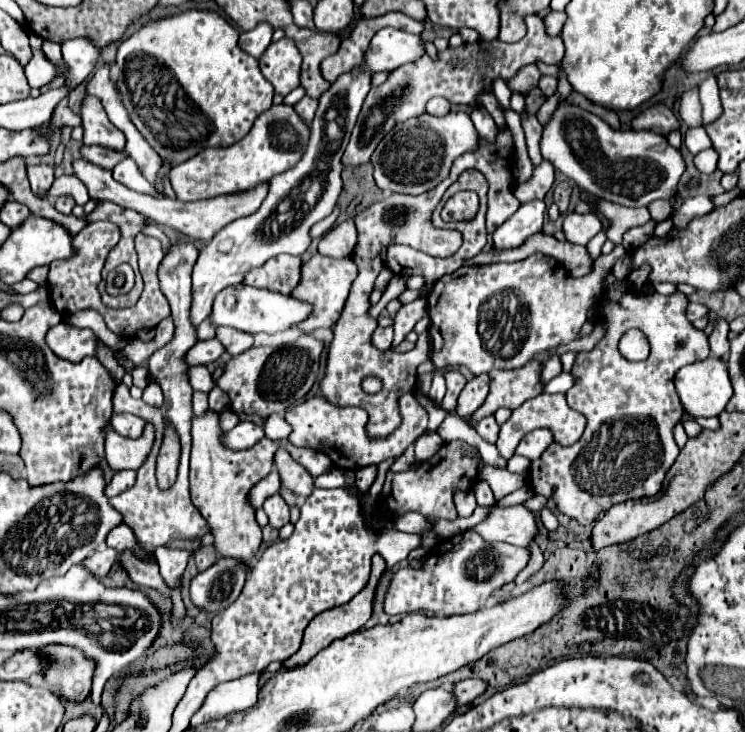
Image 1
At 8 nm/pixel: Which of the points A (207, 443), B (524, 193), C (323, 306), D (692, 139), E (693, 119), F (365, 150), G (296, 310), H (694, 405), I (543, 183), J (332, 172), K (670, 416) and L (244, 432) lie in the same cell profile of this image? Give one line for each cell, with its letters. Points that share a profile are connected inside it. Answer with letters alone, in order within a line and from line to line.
A
B I
C
D
E
F
G
H
J
K
L

